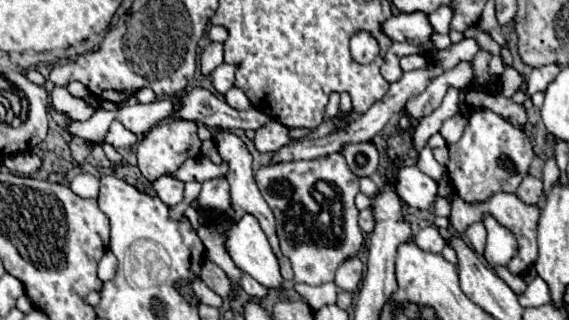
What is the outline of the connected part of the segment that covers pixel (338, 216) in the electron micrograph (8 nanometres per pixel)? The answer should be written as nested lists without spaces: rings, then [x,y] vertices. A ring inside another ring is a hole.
[[[342,153],[328,155],[324,159],[312,161],[290,161],[260,167],[254,173],[256,185],[270,205],[276,217],[276,231],[280,239],[282,253],[290,259],[294,269],[294,279],[284,282],[284,291],[293,288],[294,283],[308,283],[308,285],[322,285],[334,279],[334,271],[342,261],[356,255],[364,243],[362,231],[358,227],[358,209],[354,205],[354,197],[358,189],[358,177],[346,165]],[[316,181],[328,181],[334,191],[338,193],[340,205],[318,205],[316,199],[310,195]]]

